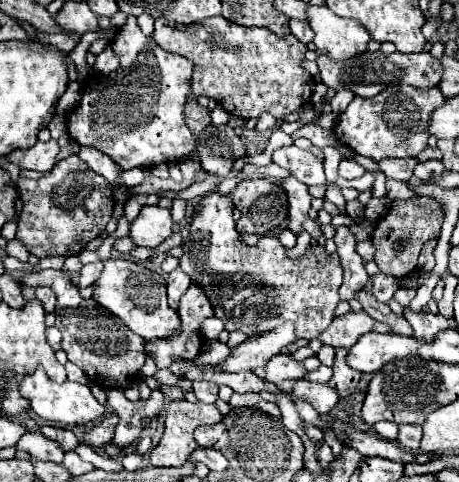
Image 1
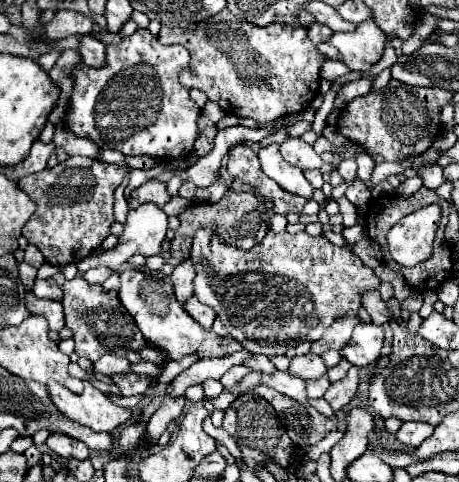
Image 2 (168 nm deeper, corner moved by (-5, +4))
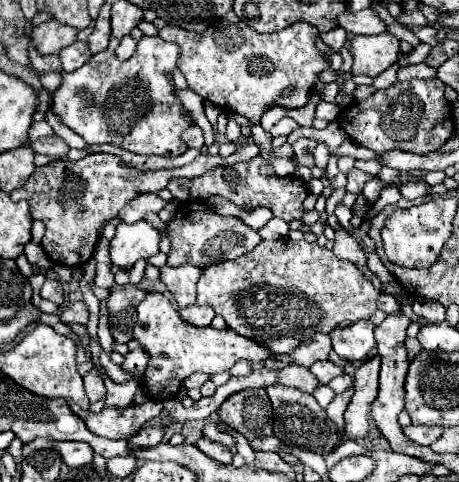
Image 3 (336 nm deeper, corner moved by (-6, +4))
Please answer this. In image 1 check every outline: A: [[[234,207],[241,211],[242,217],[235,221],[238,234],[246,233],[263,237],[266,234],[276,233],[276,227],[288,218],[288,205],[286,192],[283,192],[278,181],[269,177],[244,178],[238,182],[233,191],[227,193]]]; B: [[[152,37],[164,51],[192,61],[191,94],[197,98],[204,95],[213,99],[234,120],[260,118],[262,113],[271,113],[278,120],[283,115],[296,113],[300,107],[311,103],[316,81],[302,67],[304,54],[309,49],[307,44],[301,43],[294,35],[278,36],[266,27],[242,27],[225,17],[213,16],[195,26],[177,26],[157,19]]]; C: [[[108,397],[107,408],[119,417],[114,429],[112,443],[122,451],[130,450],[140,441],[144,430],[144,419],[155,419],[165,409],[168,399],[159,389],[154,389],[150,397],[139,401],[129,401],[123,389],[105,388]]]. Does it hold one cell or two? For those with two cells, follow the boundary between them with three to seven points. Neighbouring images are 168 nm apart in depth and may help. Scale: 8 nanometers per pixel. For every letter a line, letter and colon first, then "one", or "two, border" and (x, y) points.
A: one
B: one
C: one

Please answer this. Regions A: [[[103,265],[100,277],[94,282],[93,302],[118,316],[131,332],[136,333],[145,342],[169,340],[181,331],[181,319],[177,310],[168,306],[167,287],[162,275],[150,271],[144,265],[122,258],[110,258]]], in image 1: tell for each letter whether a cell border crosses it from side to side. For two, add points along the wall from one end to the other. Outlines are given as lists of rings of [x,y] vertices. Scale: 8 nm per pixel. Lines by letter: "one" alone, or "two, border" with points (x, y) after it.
A: one

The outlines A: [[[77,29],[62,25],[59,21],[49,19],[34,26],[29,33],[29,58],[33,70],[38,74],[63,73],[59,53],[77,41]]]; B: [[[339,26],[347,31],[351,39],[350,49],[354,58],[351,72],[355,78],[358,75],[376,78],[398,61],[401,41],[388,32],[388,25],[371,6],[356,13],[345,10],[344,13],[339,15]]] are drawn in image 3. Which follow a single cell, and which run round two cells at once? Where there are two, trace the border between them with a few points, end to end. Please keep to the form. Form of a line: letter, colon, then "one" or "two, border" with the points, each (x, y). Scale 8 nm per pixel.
A: two, border (30, 46), (33, 46), (41, 54), (58, 54)
B: two, border (387, 32), (373, 35), (349, 35)

